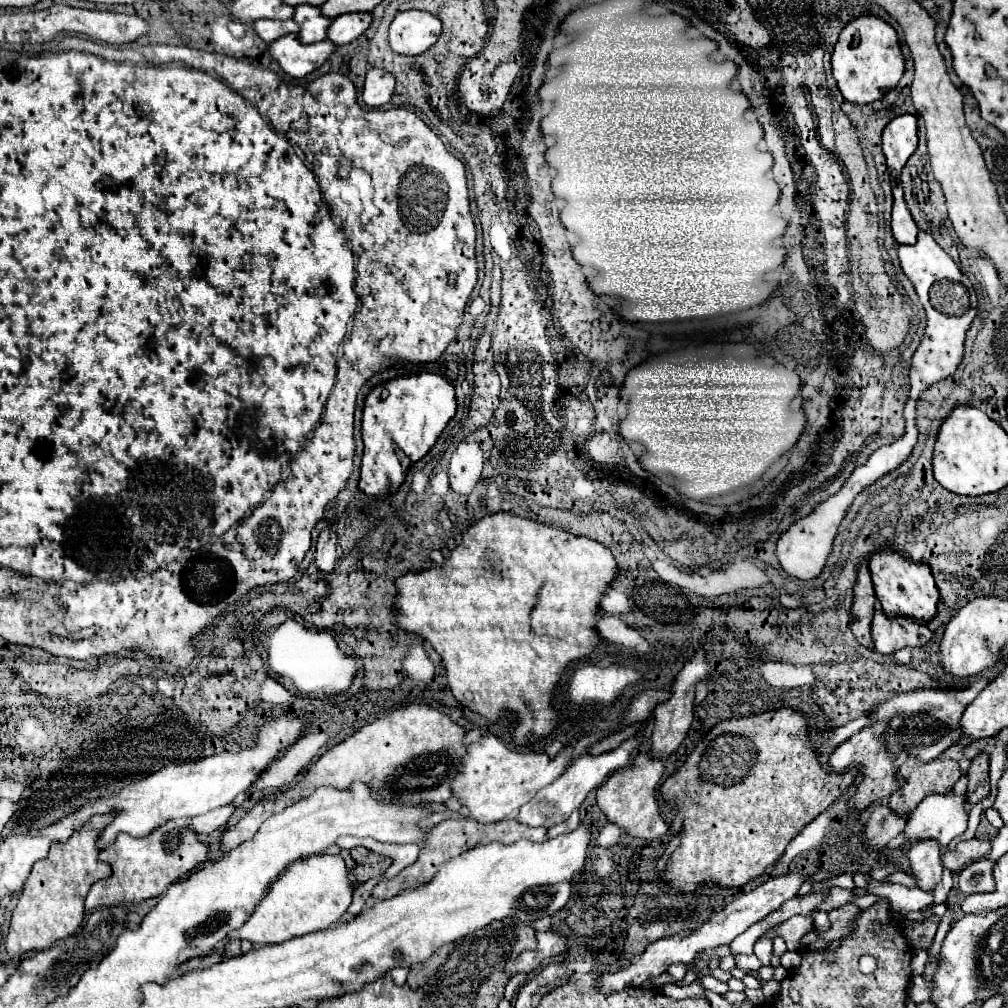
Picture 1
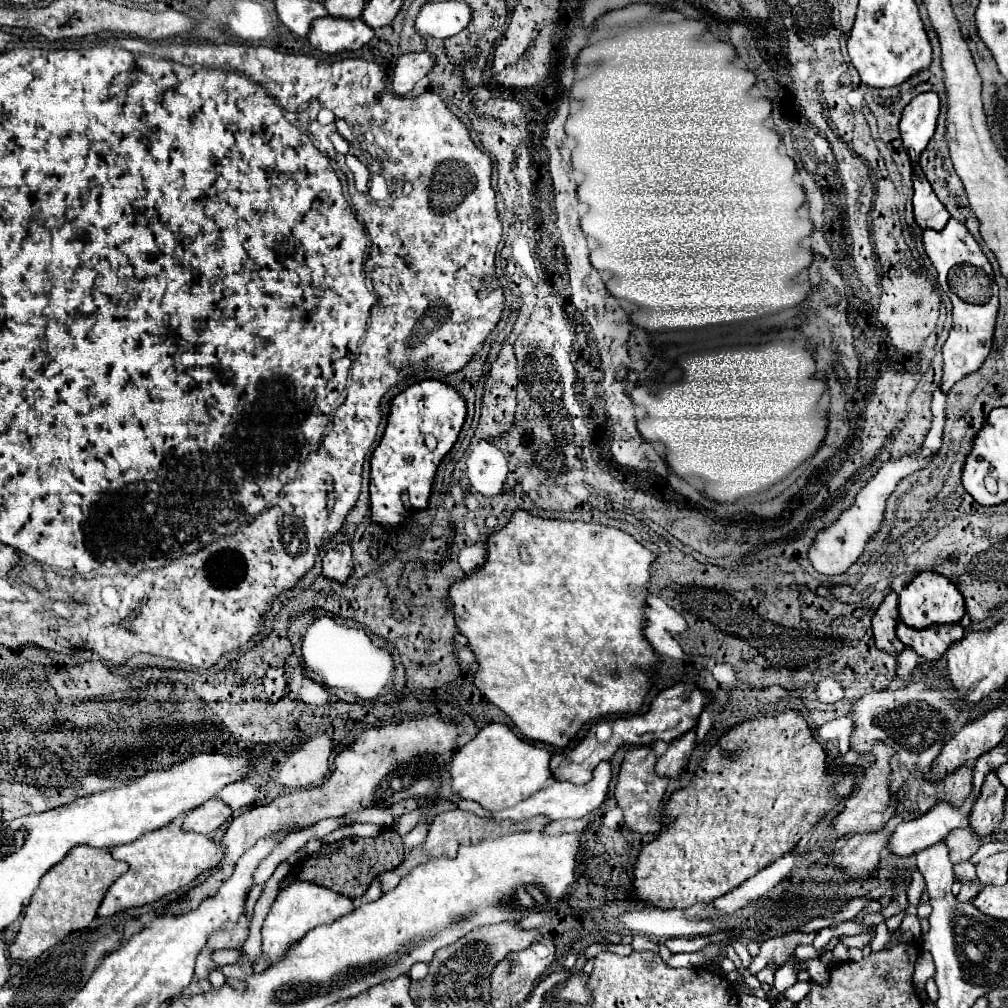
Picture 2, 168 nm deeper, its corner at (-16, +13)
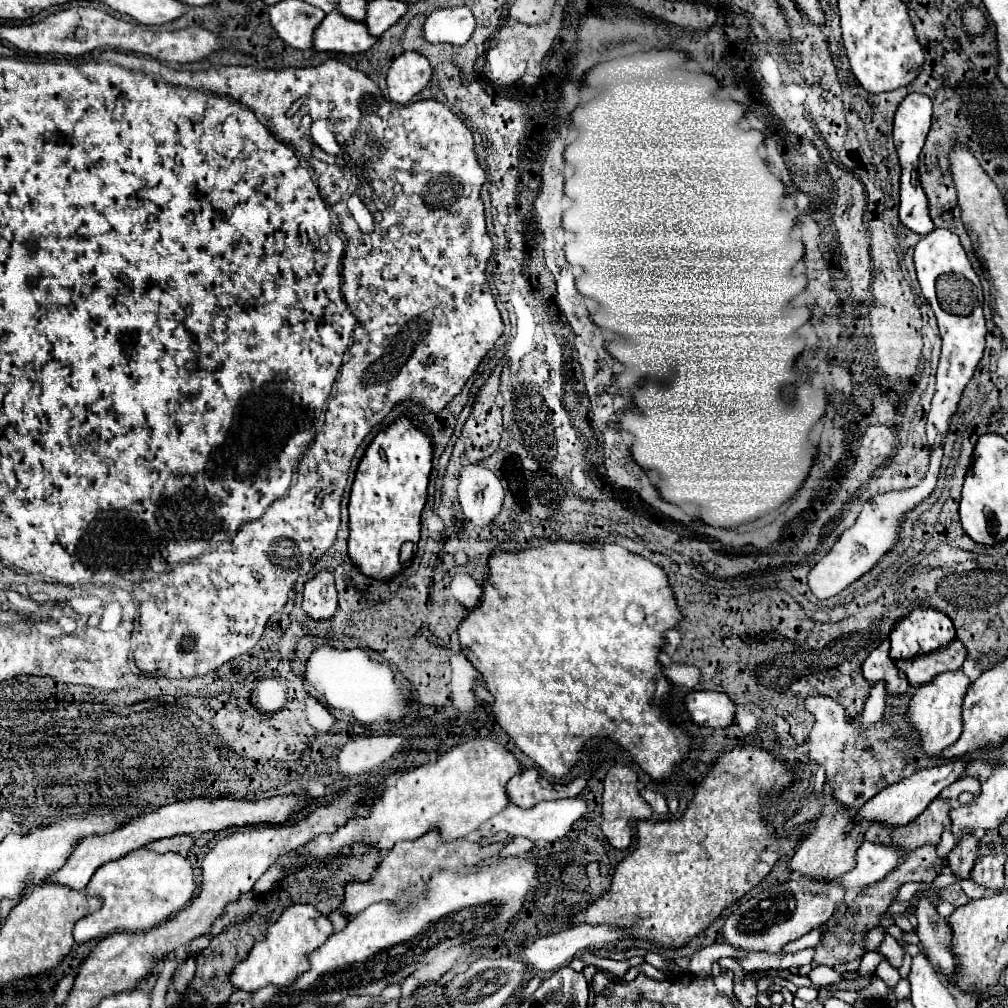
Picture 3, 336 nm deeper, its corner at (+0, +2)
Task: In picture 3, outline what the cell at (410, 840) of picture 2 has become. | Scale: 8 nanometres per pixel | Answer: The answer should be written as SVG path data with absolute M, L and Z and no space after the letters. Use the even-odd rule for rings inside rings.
M488 738L466 740L442 754L436 762L392 776L366 818L352 818L334 834L320 834L304 846L302 854L324 860L326 854L342 854L352 842L366 842L378 850L390 850L396 842L416 840L432 828L438 828L444 840L468 836L510 804L506 784L520 772L520 762L502 744Z

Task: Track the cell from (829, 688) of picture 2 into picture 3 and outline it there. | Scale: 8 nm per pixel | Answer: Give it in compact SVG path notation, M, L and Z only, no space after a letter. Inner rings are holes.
M806 696L804 706L816 718L814 728L806 738L810 744L808 756L812 762L818 762L826 768L826 782L832 786L834 796L850 808L862 808L880 790L902 780L902 774L906 774L910 764L916 762L920 768L932 764L934 760L924 756L922 740L918 734L908 738L896 736L892 726L886 722L876 722L870 728L862 728L860 716L848 718L844 708L828 696Z

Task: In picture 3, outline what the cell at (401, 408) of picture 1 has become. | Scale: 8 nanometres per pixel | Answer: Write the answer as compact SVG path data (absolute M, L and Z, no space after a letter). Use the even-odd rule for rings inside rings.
M400 416L388 428L380 430L366 448L356 470L348 504L348 554L352 564L366 572L366 576L384 580L396 576L406 566L400 562L400 546L406 540L414 544L420 540L420 512L428 496L432 454L432 436L422 424L416 424L408 416Z

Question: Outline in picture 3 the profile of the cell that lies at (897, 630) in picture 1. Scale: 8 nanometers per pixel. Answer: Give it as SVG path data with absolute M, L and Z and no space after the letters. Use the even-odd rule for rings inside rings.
M952 640L948 646L942 646L934 652L928 652L910 660L896 660L896 666L908 676L908 682L912 686L920 686L932 680L932 676L940 672L958 670L964 658L966 658L964 644L960 644L960 640Z

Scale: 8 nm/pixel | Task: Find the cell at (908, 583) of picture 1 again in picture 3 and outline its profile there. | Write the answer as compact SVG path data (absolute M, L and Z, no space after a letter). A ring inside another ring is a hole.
M914 608L894 624L890 632L890 656L892 660L914 658L946 646L954 636L954 624L944 612L934 608Z

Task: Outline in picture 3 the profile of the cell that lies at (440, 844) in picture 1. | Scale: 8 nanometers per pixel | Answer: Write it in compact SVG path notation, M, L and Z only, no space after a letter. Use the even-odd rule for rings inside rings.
M430 830L430 832L426 832L424 836L420 836L418 840L414 840L414 842L398 842L398 844L394 844L394 848L384 856L384 860L380 862L376 874L374 874L368 882L352 882L352 884L348 884L342 912L344 912L346 916L354 916L354 914L362 912L366 906L374 904L374 902L392 900L392 896L396 896L396 892L398 892L400 888L420 888L420 884L424 884L424 880L428 878L428 874L434 872L434 870L474 866L474 864L478 864L478 862L482 862L482 860L486 860L486 858L490 858L490 856L496 856L508 842L510 842L510 840L506 840L506 842L496 842L496 844L488 844L488 846L470 842L470 840L466 840L466 838L458 838L458 840L454 840L454 842L446 842L446 840L440 836L438 830Z

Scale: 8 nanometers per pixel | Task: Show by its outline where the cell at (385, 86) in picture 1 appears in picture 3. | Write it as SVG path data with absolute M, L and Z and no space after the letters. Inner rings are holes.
M402 52L388 70L388 96L396 104L406 104L432 78L430 62L418 52Z

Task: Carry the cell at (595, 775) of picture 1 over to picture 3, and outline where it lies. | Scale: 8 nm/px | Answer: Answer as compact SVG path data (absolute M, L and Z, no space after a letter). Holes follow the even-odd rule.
M582 796L566 798L566 800L542 800L532 808L520 808L516 804L508 804L500 814L492 816L488 822L480 826L482 836L492 836L496 832L506 832L508 836L524 836L534 842L554 842L558 838L564 838L566 832L572 828L576 820L580 820L588 812L588 804Z

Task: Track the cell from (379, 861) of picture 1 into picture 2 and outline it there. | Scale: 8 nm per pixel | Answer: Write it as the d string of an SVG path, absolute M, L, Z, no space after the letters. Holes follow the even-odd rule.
M384 829L380 835L368 837L368 839L364 839L364 837L346 837L338 845L340 847L332 853L322 851L318 855L310 855L306 859L300 859L298 863L294 863L290 875L280 883L280 889L286 889L294 881L308 881L308 883L322 885L326 889L332 889L336 893L342 893L342 895L354 899L354 897L362 897L366 893L366 889L370 887L370 883L380 873L396 869L404 859L402 837L394 829Z

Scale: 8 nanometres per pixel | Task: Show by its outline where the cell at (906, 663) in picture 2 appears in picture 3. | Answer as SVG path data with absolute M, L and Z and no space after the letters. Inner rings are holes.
M880 682L872 686L872 692L870 692L870 698L862 710L862 724L874 724L874 722L880 722L882 720L882 714L884 714L884 706L886 706L886 686Z

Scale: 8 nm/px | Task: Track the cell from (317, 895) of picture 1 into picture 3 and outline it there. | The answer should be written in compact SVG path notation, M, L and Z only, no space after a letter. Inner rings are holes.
M290 904L280 914L280 918L268 926L266 938L256 942L248 958L234 968L230 976L234 988L254 992L264 984L276 984L276 986L290 984L300 972L304 972L304 968L308 968L306 954L316 950L320 944L324 944L324 940L332 932L334 932L332 922L322 912L318 912L312 904Z

